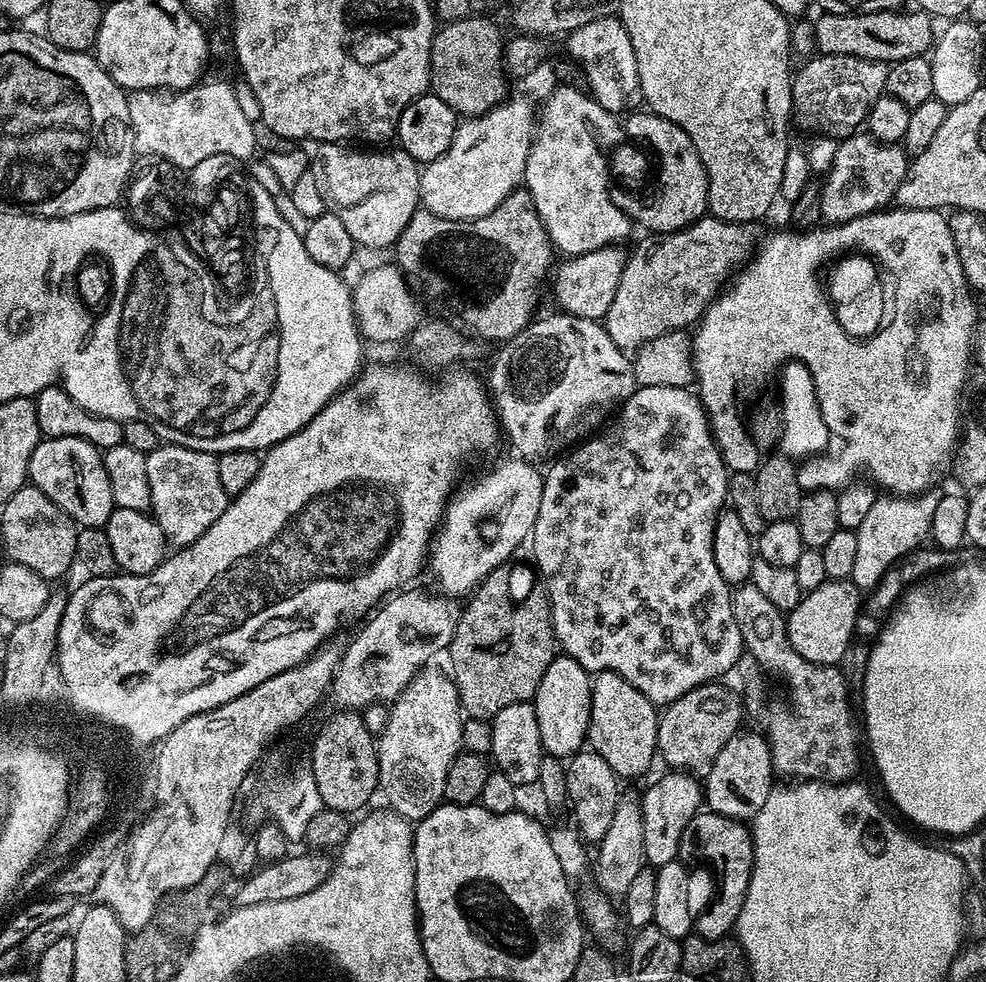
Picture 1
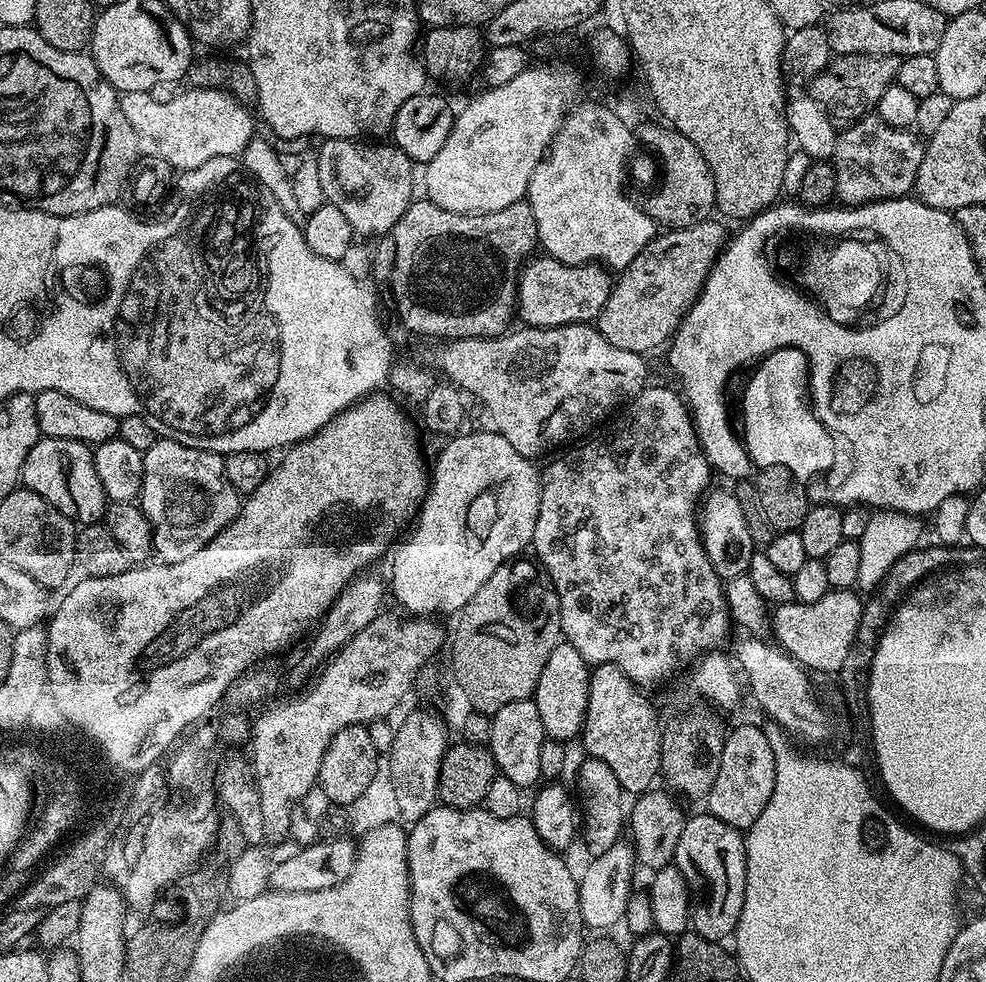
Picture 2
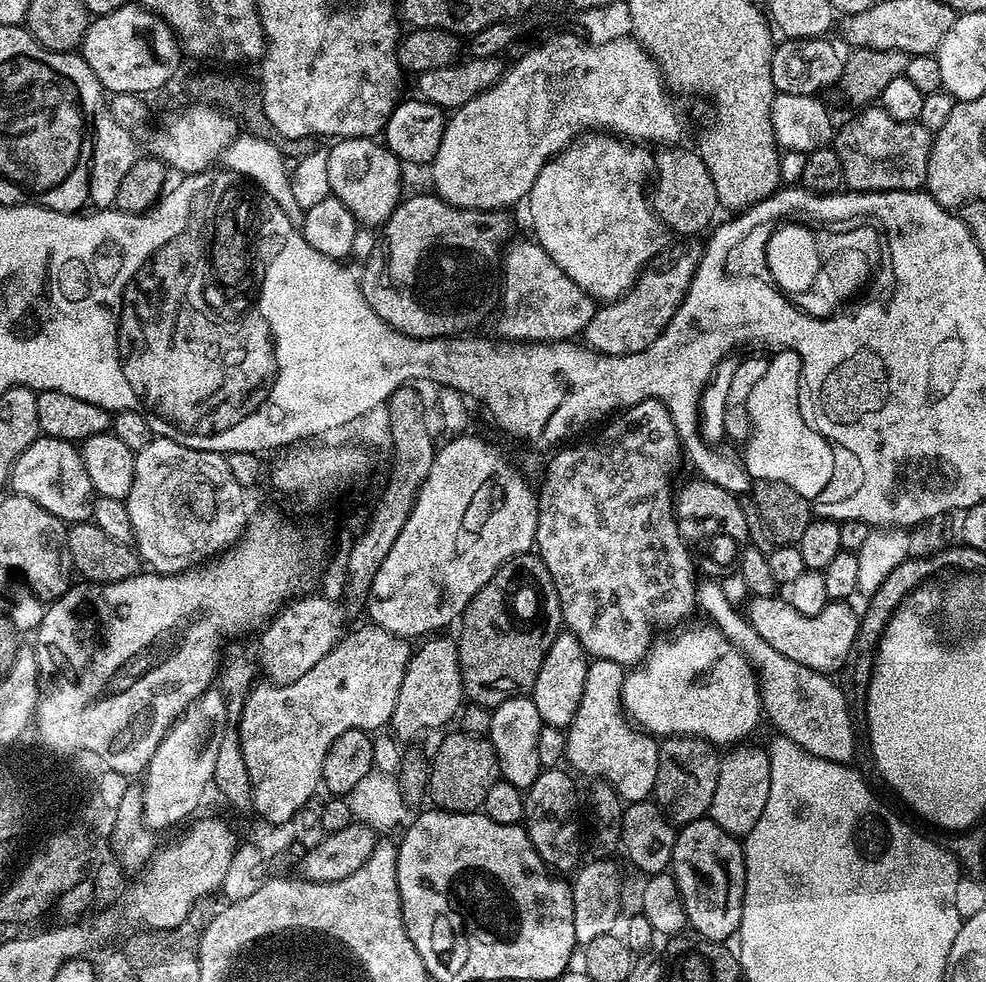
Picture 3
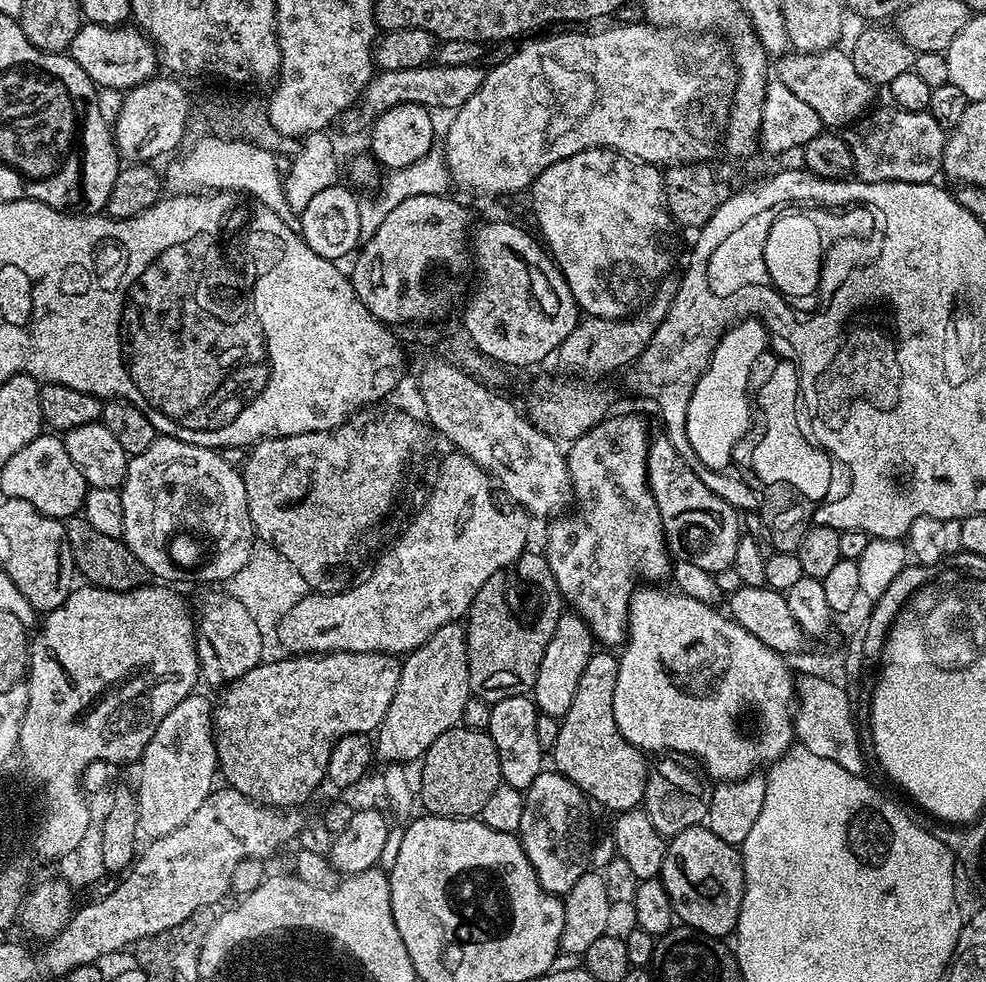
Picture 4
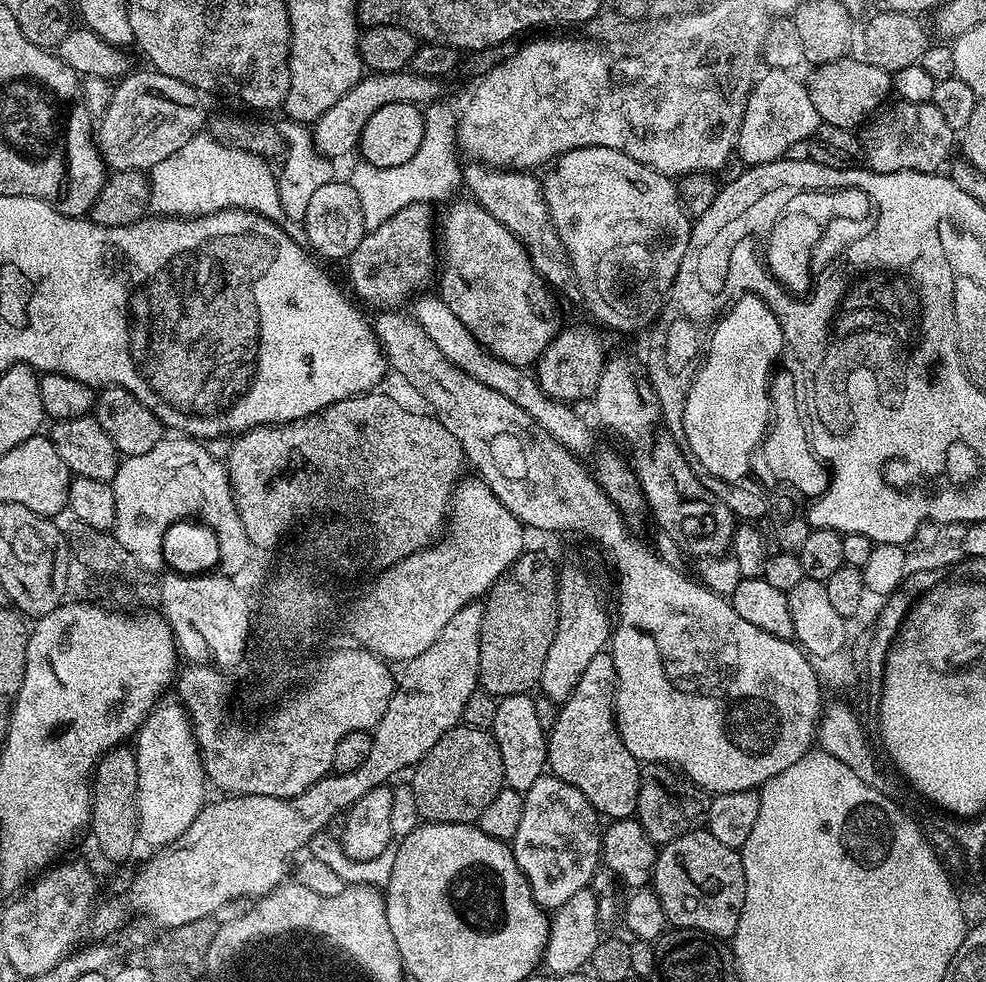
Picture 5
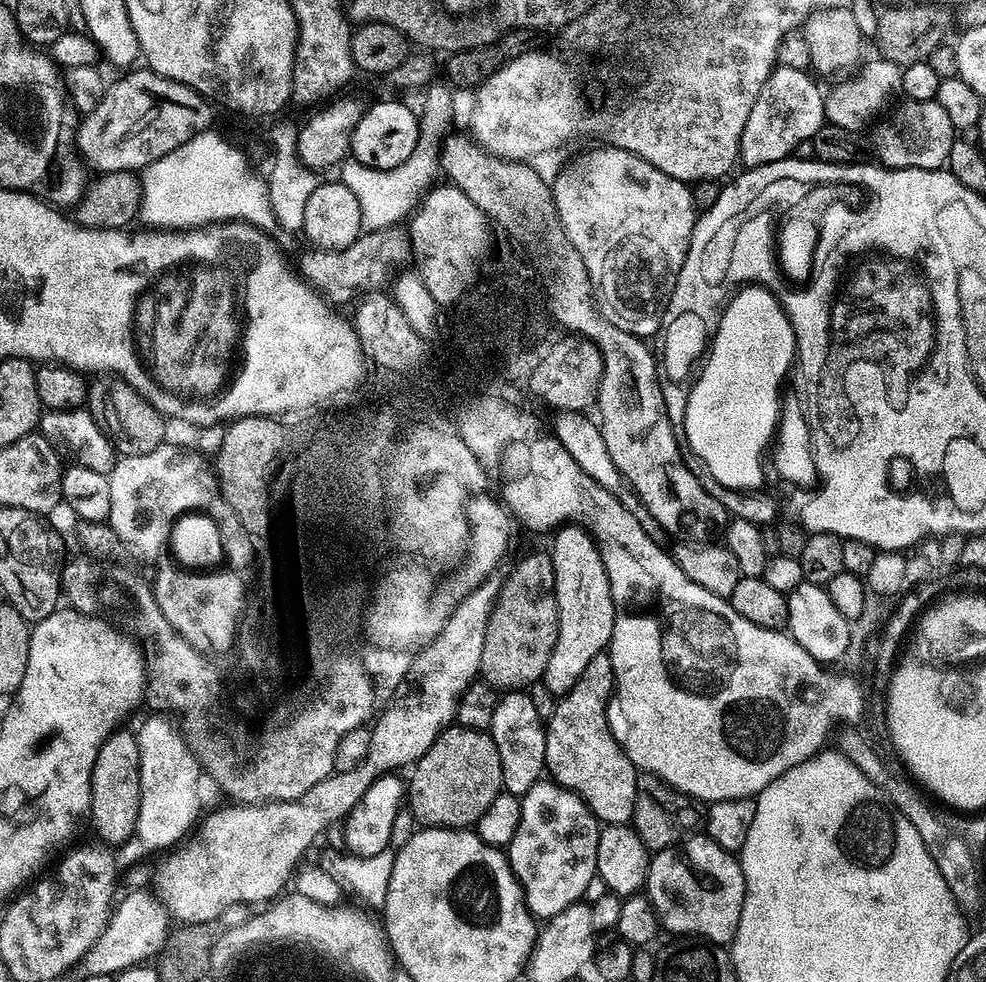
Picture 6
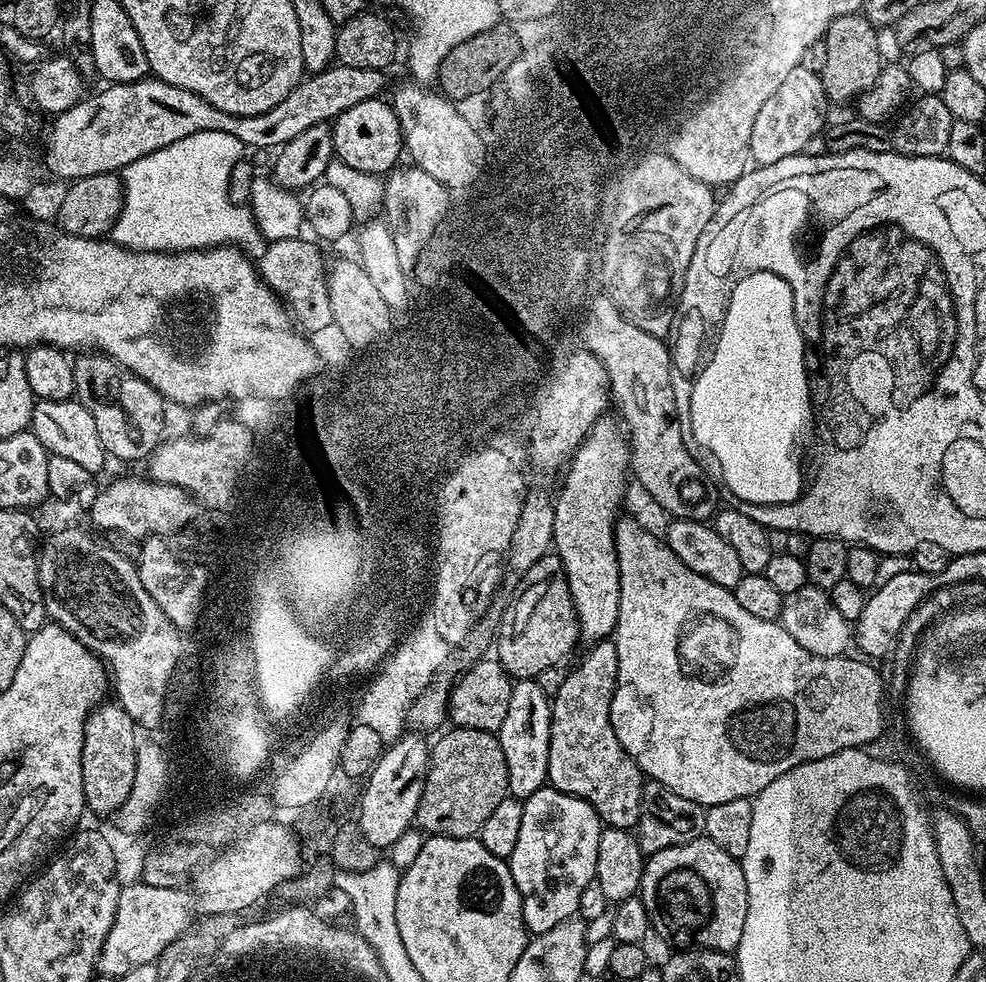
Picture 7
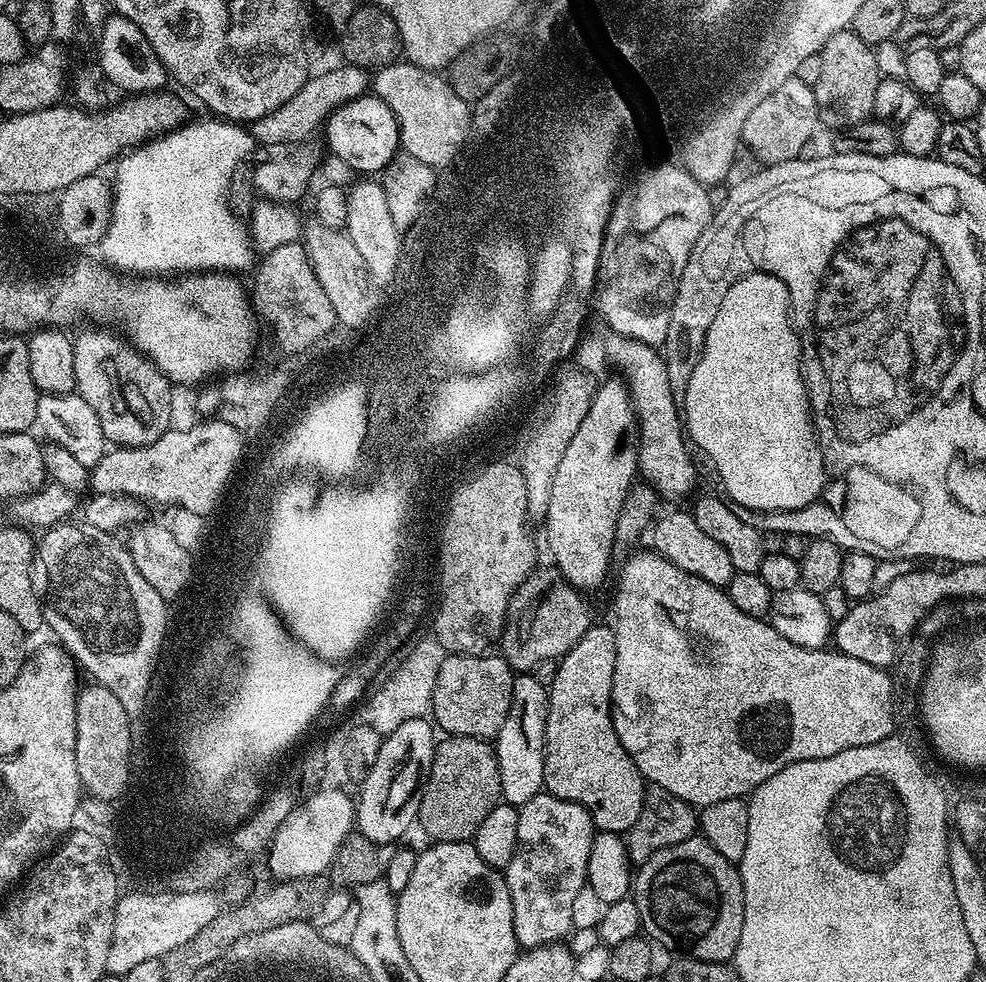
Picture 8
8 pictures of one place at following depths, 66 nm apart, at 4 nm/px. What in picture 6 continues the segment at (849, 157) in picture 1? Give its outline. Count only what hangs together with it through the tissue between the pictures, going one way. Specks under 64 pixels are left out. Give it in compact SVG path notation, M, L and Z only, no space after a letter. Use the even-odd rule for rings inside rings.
M909 100L887 120L876 132L876 150L880 153L879 161L888 168L938 169L943 167L949 158L950 147L956 139L956 129L946 113L946 109L934 100Z

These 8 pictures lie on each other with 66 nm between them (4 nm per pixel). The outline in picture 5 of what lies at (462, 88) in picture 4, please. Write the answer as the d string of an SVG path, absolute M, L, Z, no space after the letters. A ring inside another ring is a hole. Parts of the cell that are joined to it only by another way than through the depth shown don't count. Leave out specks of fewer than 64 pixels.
M401 70L398 72L374 72L365 75L353 88L326 114L322 114L314 121L312 131L312 140L317 151L327 158L334 156L344 156L348 151L357 147L360 134L366 122L377 112L382 110L382 106L387 104L414 104L417 106L427 106L433 101L439 101L441 81L434 76L420 76L417 72L411 70Z

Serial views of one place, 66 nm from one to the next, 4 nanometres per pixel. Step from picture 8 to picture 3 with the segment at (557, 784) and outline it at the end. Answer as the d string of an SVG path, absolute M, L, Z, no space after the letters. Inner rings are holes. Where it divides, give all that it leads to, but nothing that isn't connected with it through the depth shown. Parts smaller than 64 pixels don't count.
M593 659L586 670L586 686L582 686L582 702L578 714L566 729L567 763L572 763L584 776L603 781L616 789L620 799L628 804L647 800L656 791L660 745L657 737L636 727L628 719L622 702L625 665L609 660Z

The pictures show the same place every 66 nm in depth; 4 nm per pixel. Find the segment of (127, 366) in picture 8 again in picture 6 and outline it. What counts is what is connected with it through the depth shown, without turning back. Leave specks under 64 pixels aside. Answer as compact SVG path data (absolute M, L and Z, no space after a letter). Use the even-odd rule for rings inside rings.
M115 374L97 375L89 383L86 407L120 456L150 454L150 450L164 444L165 417L160 415L149 400L142 398L142 394L134 390L134 386L130 386Z

